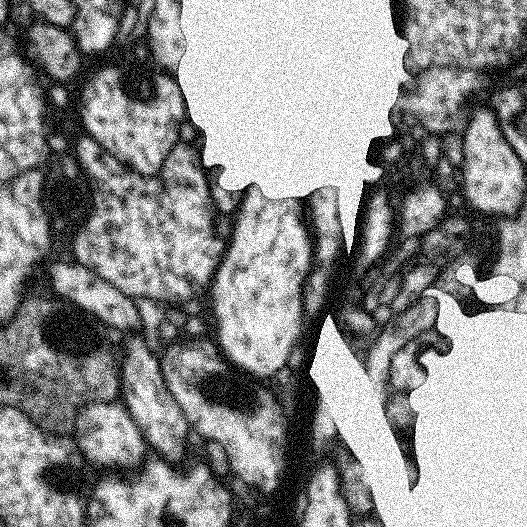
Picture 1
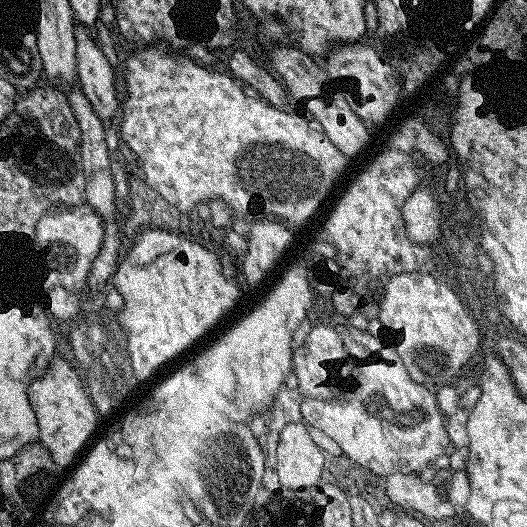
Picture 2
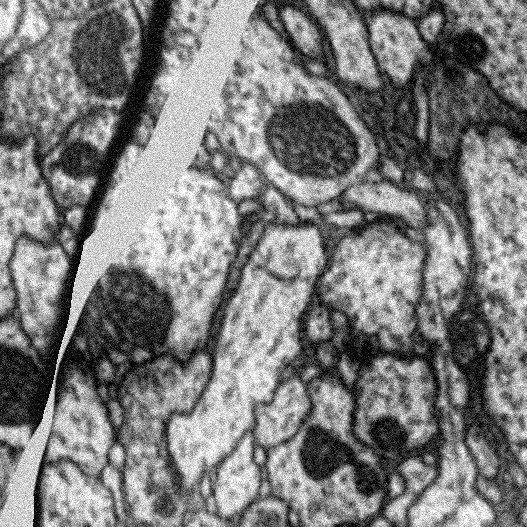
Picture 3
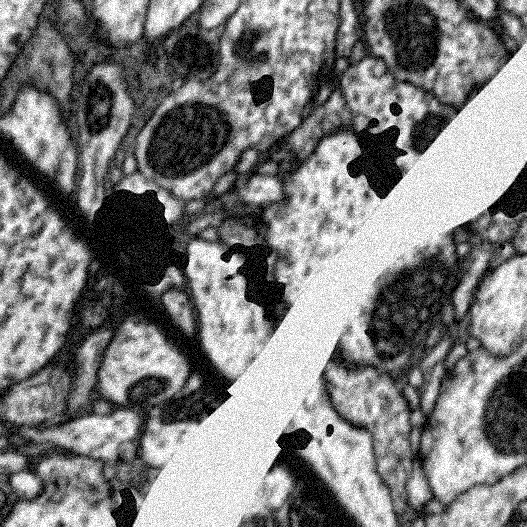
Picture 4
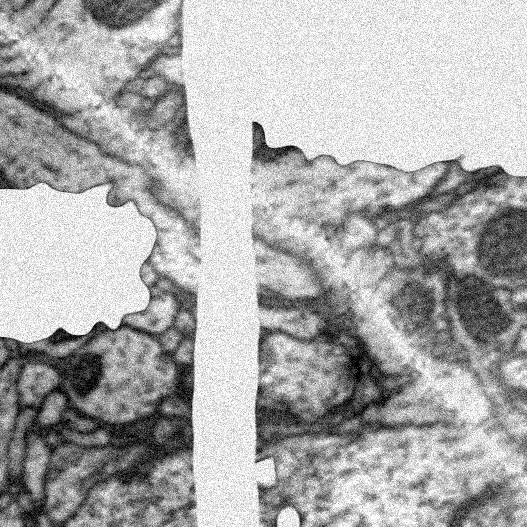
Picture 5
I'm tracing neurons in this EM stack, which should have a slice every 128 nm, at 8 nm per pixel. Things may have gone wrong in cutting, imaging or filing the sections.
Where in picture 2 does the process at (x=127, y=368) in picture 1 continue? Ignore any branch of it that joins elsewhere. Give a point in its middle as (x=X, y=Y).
(x=312, y=87)

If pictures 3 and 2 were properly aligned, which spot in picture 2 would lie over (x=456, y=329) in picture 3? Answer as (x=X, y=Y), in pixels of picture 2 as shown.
(x=440, y=230)

